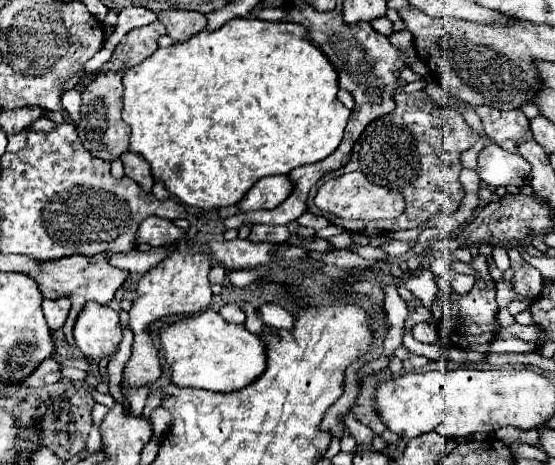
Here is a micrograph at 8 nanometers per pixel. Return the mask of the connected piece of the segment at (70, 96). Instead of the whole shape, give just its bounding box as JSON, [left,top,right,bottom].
[62,89,80,125]

